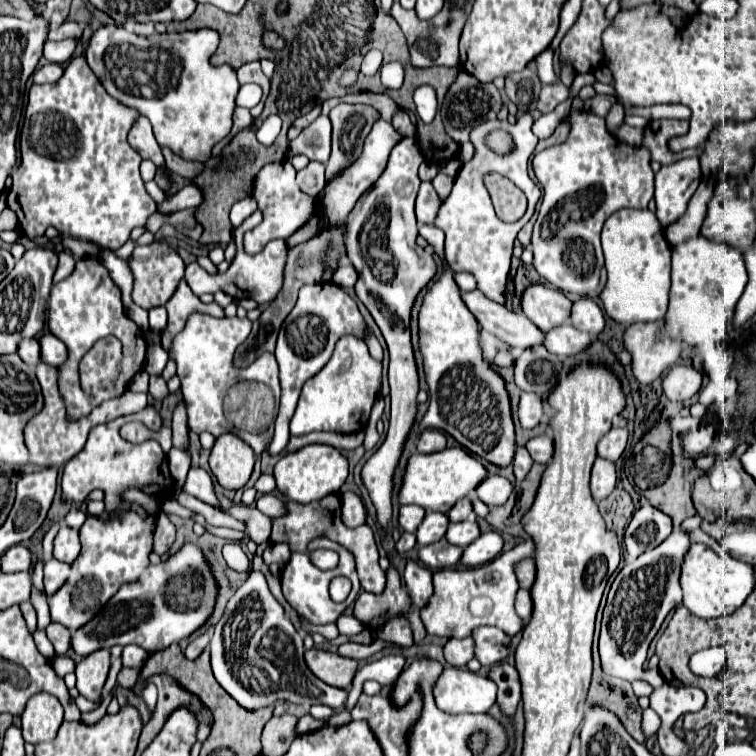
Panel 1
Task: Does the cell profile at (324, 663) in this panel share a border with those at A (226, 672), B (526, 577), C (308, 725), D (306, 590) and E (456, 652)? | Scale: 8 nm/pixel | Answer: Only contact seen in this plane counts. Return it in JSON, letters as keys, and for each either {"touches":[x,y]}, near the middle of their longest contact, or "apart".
{"A":{"touches":[318,677]},"B":"apart","C":"apart","D":"apart","E":"apart"}

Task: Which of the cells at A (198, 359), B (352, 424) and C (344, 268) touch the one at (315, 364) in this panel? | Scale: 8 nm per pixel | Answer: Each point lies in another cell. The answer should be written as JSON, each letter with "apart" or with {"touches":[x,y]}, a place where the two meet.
{"A":{"touches":[278,373]},"B":{"touches":[317,372]},"C":{"touches":[338,285]}}

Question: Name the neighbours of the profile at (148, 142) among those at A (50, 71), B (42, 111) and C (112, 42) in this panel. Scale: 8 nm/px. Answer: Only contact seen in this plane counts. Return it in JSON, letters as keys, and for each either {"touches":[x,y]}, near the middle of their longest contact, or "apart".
{"A":"apart","B":{"touches":[130,143]},"C":{"touches":[152,130]}}

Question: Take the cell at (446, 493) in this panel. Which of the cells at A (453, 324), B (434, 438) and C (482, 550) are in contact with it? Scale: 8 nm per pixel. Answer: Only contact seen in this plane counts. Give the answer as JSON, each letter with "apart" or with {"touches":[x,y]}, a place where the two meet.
{"A":{"touches":[469,451]},"B":{"touches":[431,452]},"C":"apart"}

